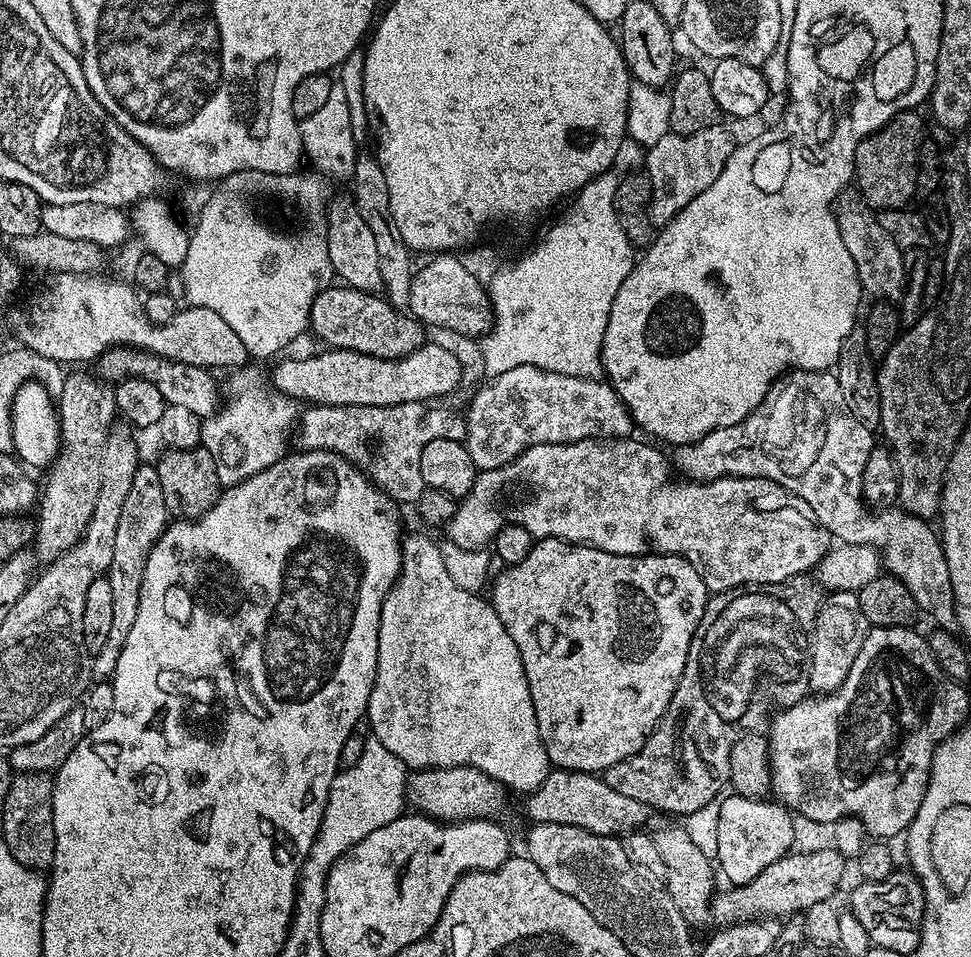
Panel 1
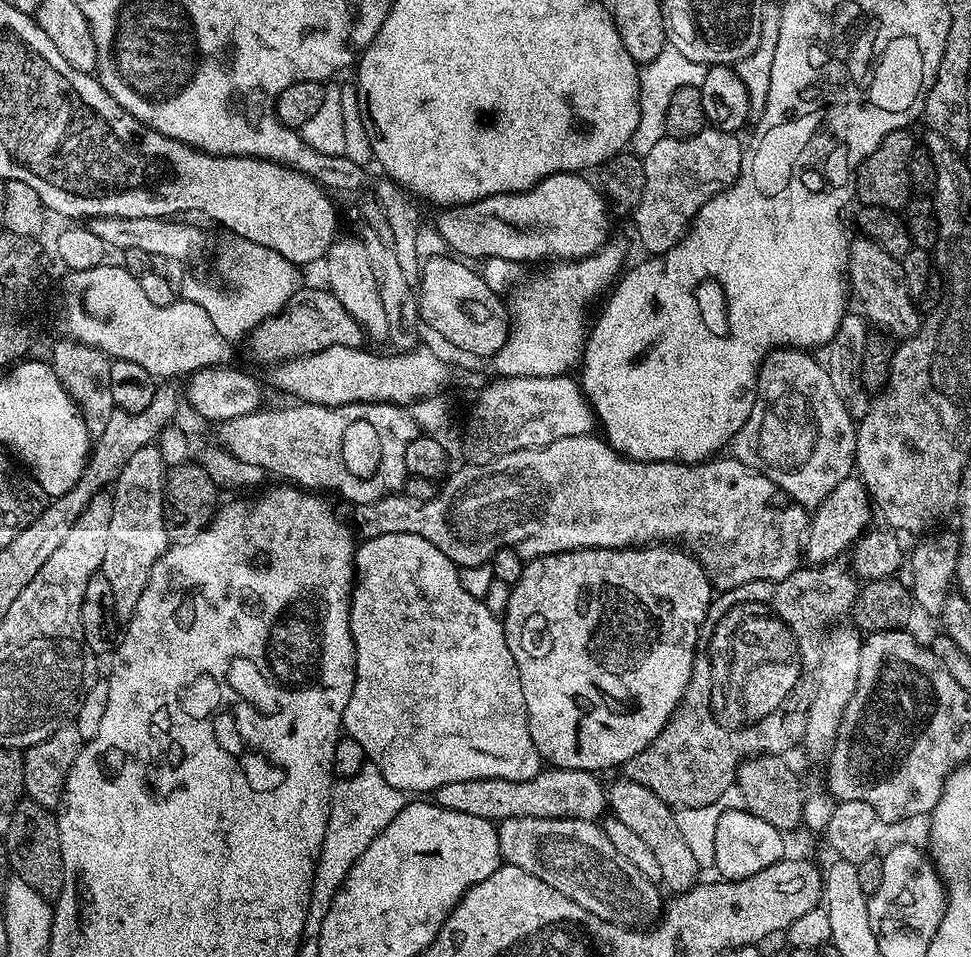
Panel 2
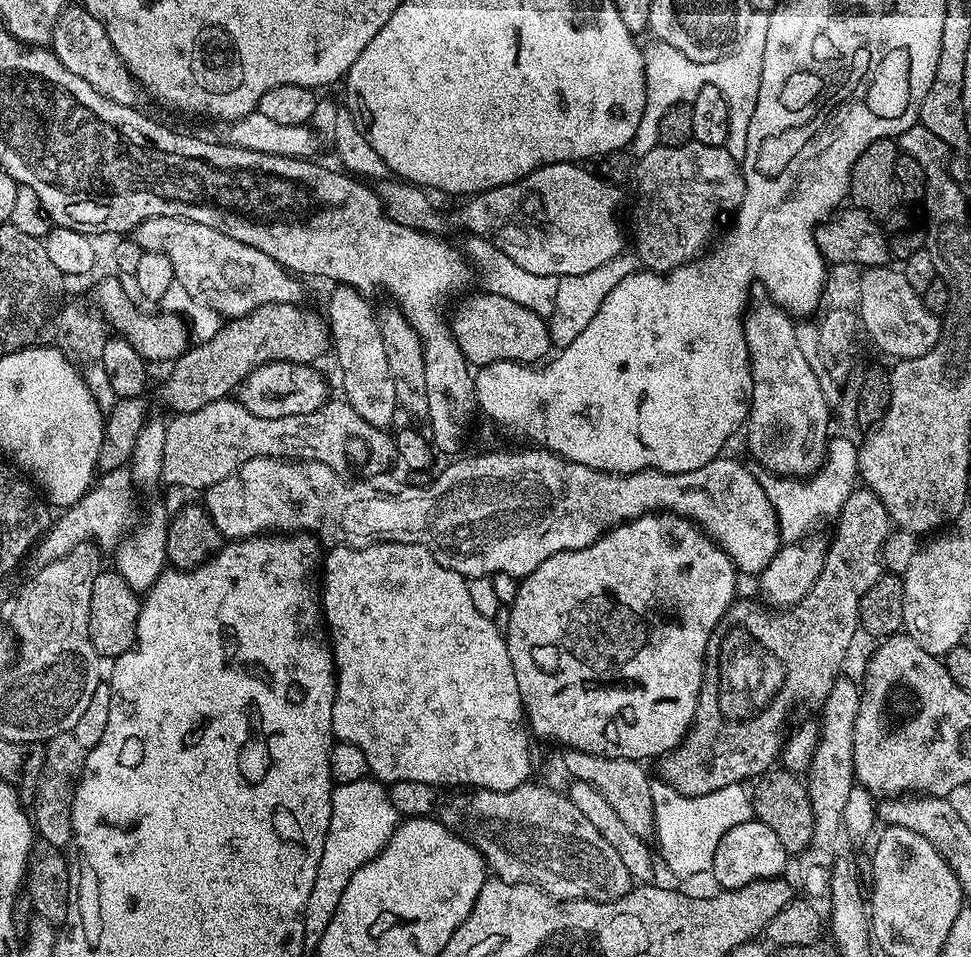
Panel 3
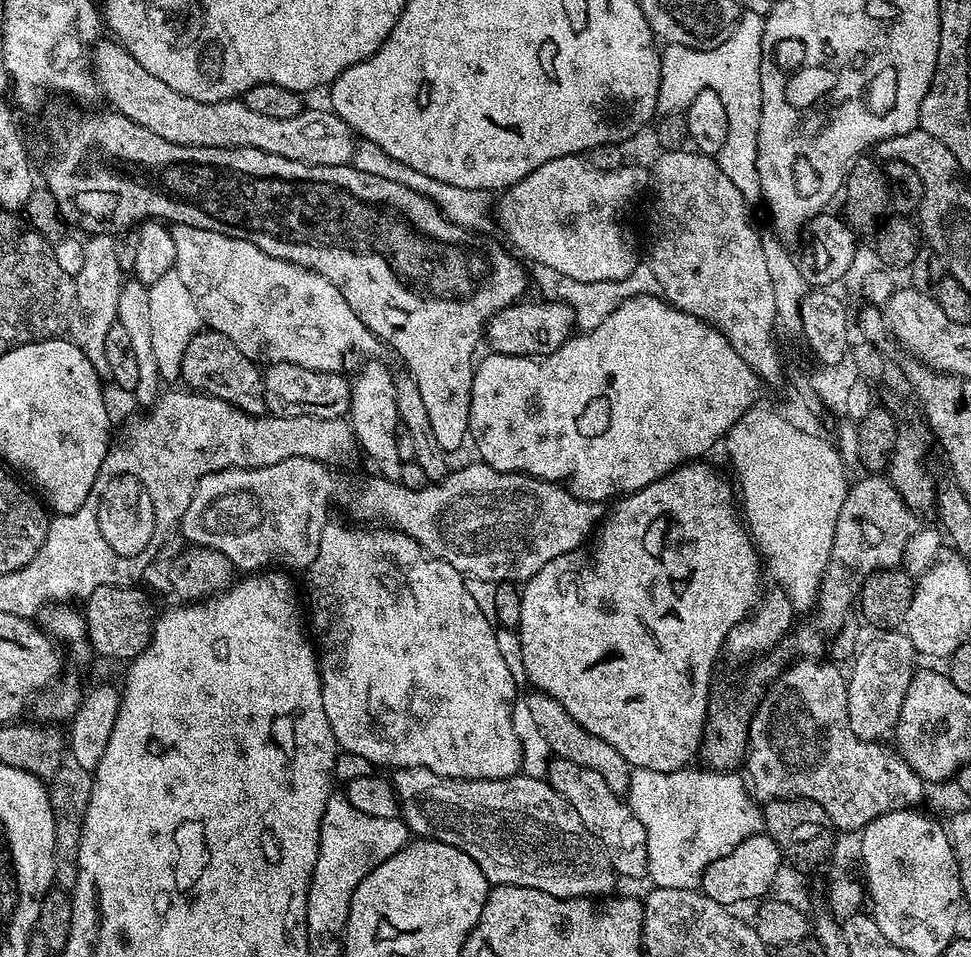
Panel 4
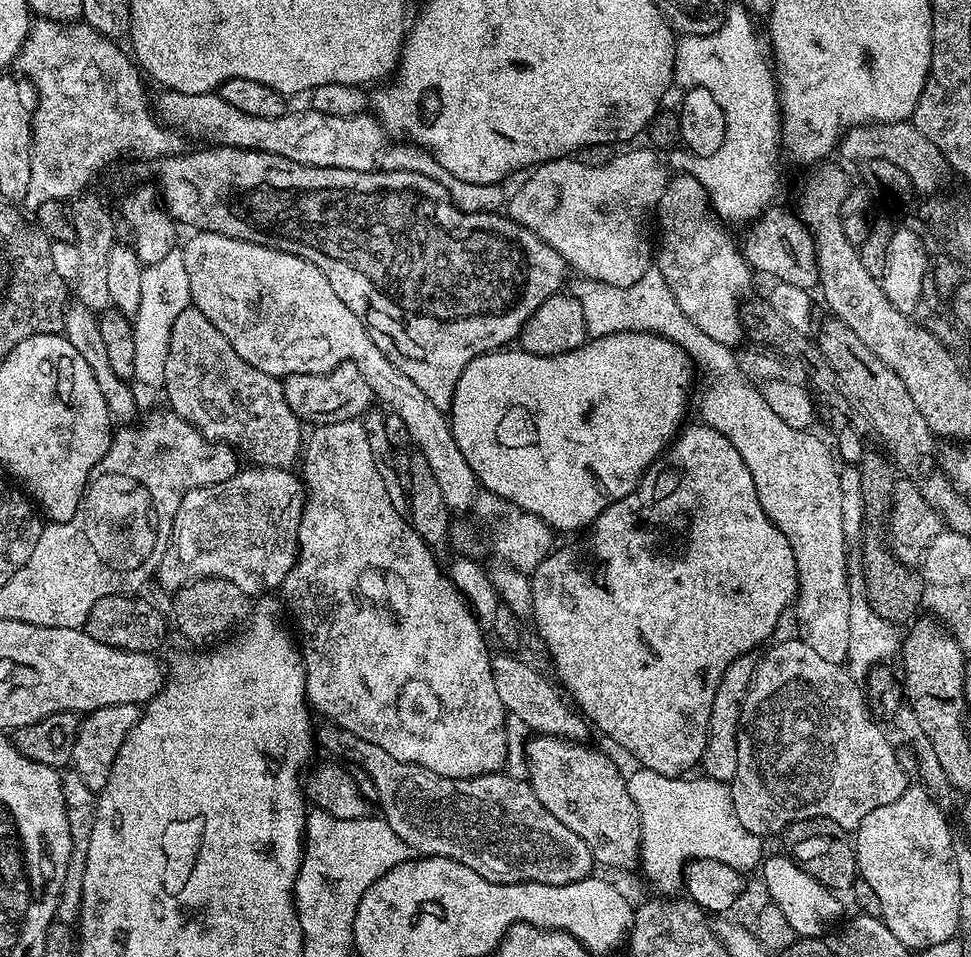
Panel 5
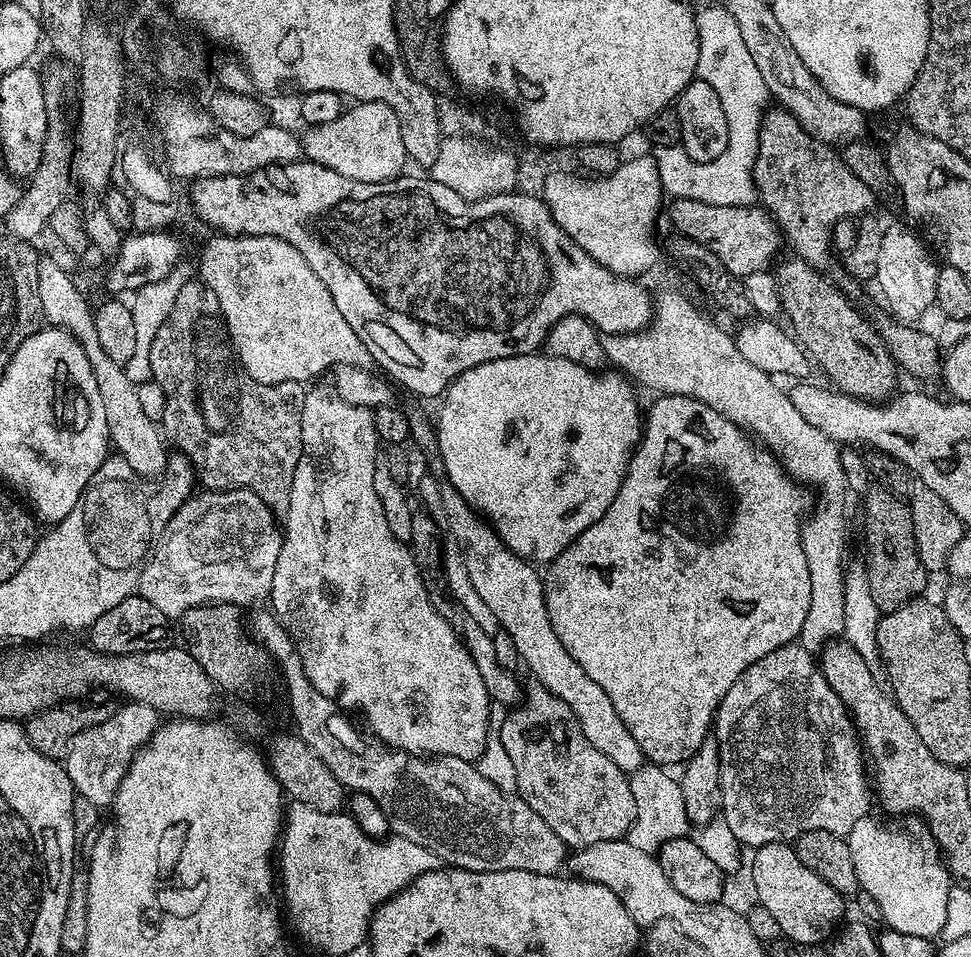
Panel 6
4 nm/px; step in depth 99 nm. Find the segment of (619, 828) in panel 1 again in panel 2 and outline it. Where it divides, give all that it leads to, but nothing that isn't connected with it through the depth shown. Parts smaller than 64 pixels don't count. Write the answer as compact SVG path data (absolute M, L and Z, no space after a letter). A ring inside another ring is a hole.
M548 766L529 780L474 778L466 782L446 782L446 786L436 789L434 800L446 810L458 810L458 814L470 814L474 818L486 818L493 822L510 818L554 818L596 822L605 815L603 812L608 808L606 788L603 783L600 785L600 779L595 772Z

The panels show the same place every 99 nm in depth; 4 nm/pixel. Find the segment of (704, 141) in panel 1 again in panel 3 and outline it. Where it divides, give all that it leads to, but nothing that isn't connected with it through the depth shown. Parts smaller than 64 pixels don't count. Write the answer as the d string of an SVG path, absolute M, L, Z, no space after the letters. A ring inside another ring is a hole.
M695 142L678 146L660 144L645 156L639 157L634 176L635 179L640 179L636 184L636 192L640 197L636 200L634 251L641 265L649 272L671 272L673 268L697 259L702 250L709 247L708 239L716 228L716 219L723 212L735 213L744 197L744 173L727 147L706 146Z

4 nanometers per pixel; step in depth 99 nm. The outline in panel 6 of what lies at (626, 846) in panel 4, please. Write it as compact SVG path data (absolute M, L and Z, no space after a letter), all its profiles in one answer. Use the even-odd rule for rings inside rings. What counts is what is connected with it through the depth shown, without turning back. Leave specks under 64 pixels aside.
M537 682L530 684L523 693L522 702L509 711L499 735L514 764L517 775L515 791L520 799L528 803L530 810L534 810L534 814L538 814L538 818L542 818L542 822L546 822L546 826L550 826L550 830L562 838L569 849L579 850L598 842L625 839L636 817L634 794L630 794L628 776L606 754L596 750L586 740L582 727L562 699Z

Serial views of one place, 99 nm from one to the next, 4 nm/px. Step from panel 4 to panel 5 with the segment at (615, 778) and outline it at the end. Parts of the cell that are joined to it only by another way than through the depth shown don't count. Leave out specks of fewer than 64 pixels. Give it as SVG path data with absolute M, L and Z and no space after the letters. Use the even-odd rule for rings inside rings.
M504 650L497 651L492 657L492 673L494 686L498 686L498 698L502 698L505 713L518 714L533 733L560 736L563 740L577 742L589 739L587 736L588 732L590 733L590 725L583 715L565 699L551 679L548 681L538 669L531 668L524 660L519 660L516 654L509 654Z

